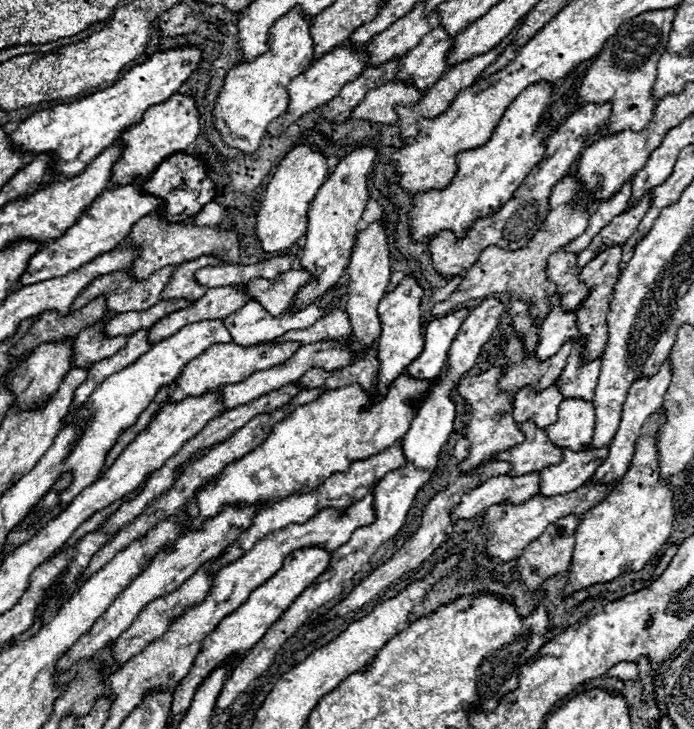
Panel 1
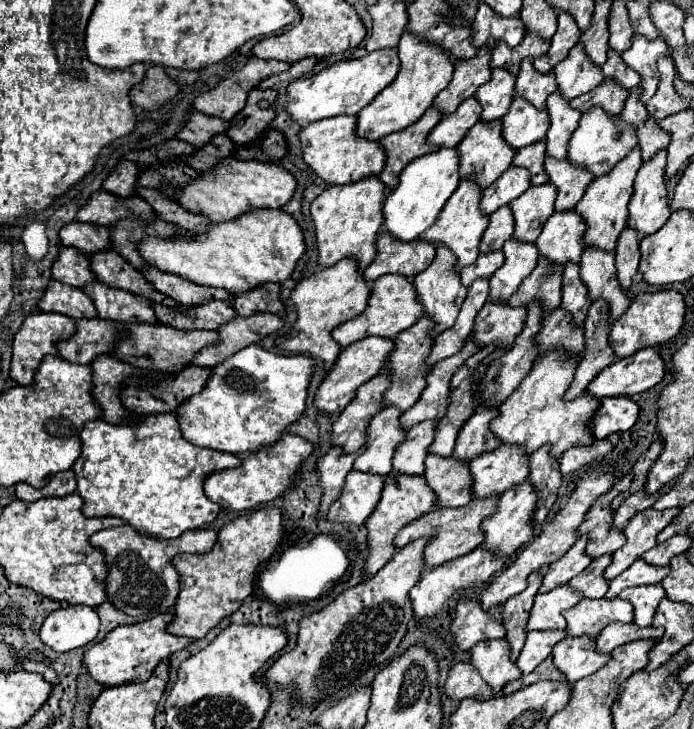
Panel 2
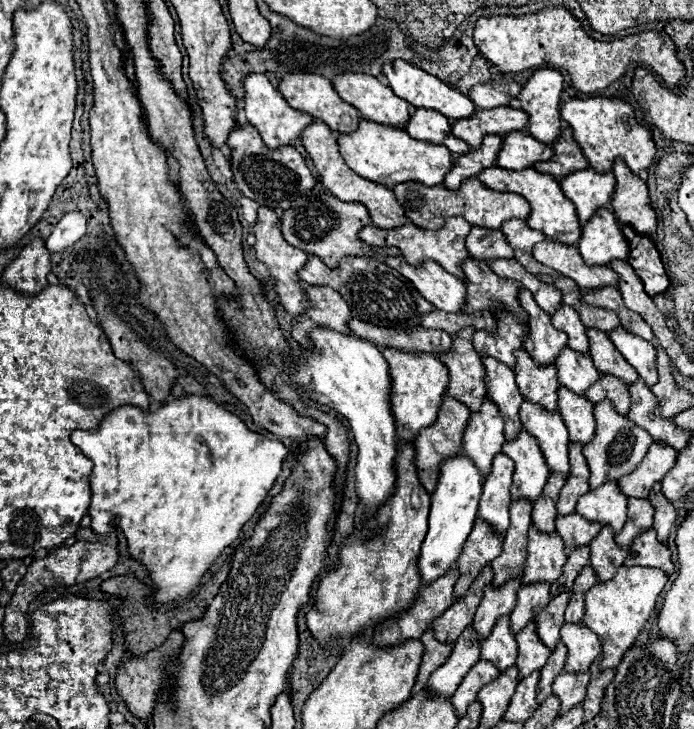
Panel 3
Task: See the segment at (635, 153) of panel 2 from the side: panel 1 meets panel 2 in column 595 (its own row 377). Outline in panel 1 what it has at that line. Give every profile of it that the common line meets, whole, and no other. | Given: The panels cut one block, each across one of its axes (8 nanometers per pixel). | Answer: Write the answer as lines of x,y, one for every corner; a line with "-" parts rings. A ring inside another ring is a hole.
276,340
254,346
238,346
232,342
226,346
210,346
210,350
202,354
202,358
194,358
194,362
190,362
186,370
182,370
182,374
174,382
174,390
170,390
170,402
180,402
186,396
202,396
204,392
214,390
216,386
220,388
226,384
238,384
258,370
268,370
276,364
286,362
296,354
298,348
302,348
300,342
276,342

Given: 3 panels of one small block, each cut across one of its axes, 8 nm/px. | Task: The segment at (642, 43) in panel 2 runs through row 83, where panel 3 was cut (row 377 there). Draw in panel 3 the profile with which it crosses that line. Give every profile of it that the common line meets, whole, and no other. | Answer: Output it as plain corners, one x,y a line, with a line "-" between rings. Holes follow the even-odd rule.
618,328
610,334
610,340
614,342
616,350
624,356
624,360
634,366
634,370
640,374
640,378
654,386
658,382
656,372
656,348
650,342
644,342
642,338
636,338
634,334
628,334
624,328

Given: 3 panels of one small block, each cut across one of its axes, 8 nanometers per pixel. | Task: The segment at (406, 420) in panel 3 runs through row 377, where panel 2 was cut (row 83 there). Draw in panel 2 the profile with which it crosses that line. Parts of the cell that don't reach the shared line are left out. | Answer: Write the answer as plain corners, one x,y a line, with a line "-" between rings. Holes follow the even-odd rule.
404,32
398,44
398,56
400,56
400,72
394,78
392,84
384,92
376,96
360,114
356,122
356,136
364,140
380,140
392,132
404,130
406,126
414,124
430,106
432,100
450,84
454,66
450,58
436,46
416,38
410,32

